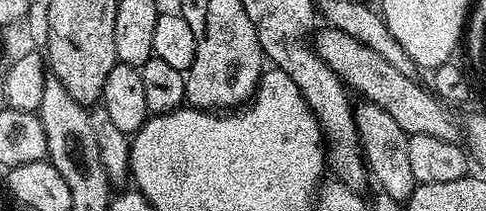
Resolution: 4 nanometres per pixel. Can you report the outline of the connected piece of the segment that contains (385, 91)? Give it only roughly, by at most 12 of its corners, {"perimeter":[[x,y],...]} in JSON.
{"perimeter":[[323,26],[318,56],[407,135],[459,142],[451,108],[376,49]]}

